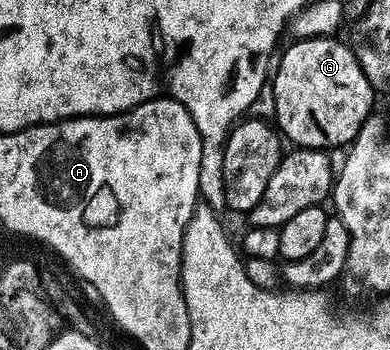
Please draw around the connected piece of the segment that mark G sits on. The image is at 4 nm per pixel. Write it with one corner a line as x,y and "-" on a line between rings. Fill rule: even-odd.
335,36
330,37
305,37
293,40
292,46
279,54
274,65
274,72
270,77
270,92
273,95
274,121
279,132
293,146
302,149
323,149
332,151
335,145
347,146
356,140
364,120
373,116
372,93
374,87
366,79
366,75
356,53
347,40
336,41

